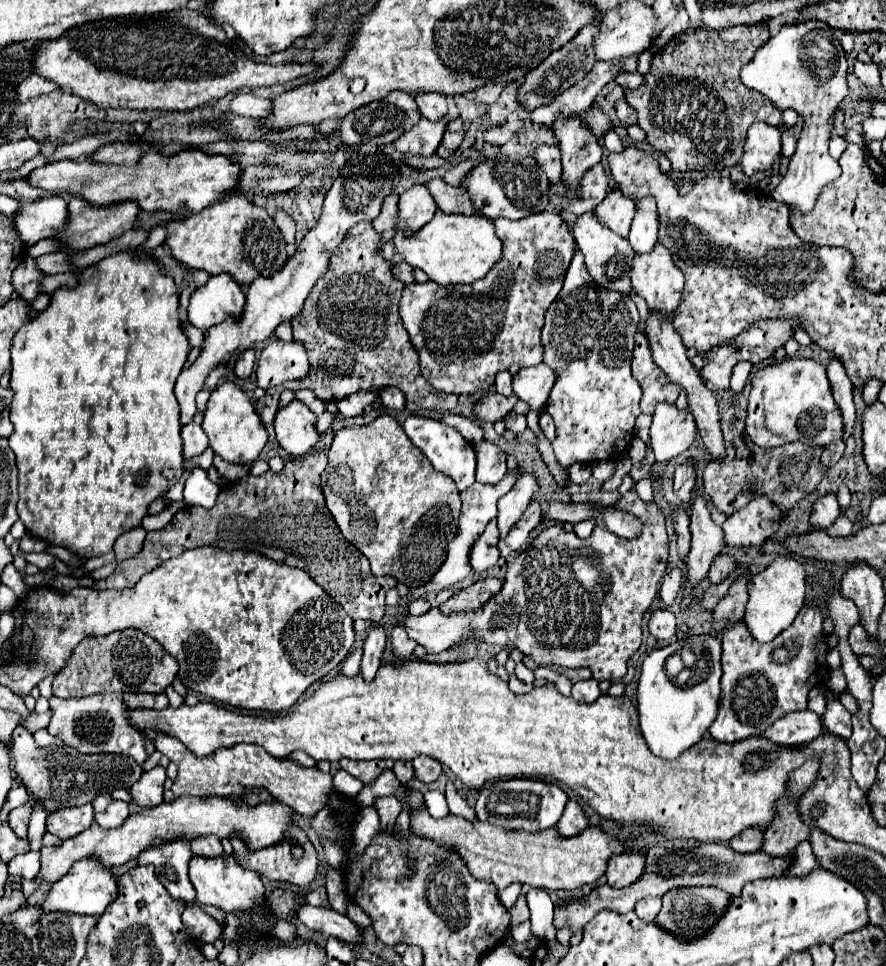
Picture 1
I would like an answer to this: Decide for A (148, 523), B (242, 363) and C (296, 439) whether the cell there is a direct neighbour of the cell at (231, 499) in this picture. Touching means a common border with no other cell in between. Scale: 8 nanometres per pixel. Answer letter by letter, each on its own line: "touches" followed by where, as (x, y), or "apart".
A: touches (167, 522)
B: apart
C: touches (305, 454)

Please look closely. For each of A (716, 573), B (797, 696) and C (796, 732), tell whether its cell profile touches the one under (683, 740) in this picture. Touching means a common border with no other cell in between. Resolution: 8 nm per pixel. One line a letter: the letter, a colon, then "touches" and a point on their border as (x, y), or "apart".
A: apart
B: touches (719, 685)
C: apart

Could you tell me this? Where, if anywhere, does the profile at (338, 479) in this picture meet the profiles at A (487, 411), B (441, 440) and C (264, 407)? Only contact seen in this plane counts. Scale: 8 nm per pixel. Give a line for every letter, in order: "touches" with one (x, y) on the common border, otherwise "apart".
A: apart
B: touches (428, 459)
C: apart

